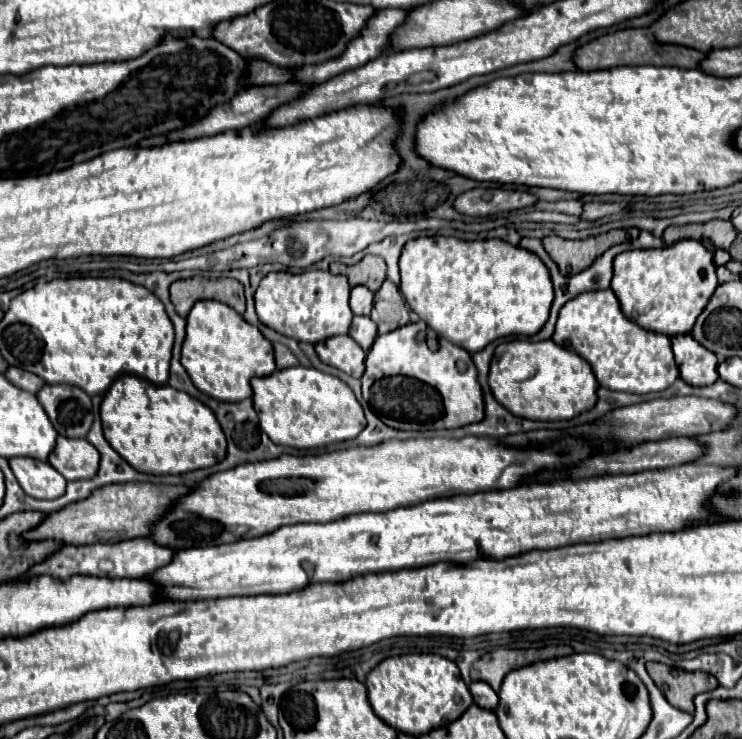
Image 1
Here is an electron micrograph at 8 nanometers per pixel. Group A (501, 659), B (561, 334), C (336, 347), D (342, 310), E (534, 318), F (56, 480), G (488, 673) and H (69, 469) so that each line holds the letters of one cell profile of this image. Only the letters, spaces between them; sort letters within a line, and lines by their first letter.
A G
B
C
D
E
F
H

